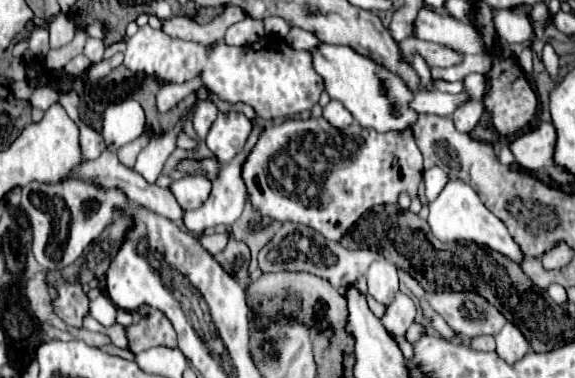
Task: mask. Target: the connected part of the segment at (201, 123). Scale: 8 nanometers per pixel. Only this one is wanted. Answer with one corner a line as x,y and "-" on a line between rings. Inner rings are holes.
198,101
196,107
194,107
194,115
192,115
192,125
194,125
194,131
200,139
204,139
210,131
210,125
214,123
218,115
218,109
214,103
208,103
208,101

